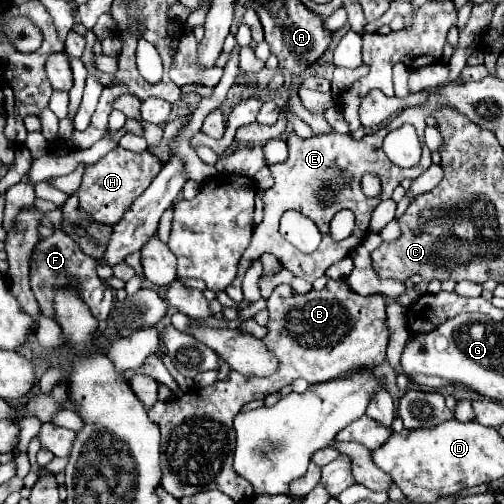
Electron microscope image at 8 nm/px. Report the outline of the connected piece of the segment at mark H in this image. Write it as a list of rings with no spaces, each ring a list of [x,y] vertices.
[[[115,147],[97,165],[85,167],[83,183],[77,191],[81,209],[87,211],[93,221],[99,221],[103,225],[115,225],[121,221],[123,213],[131,207],[131,203],[151,185],[151,179],[155,179],[159,171],[161,163],[151,153],[131,153],[123,147]]]

